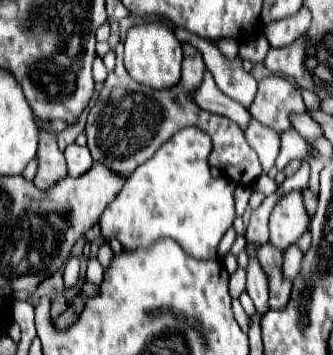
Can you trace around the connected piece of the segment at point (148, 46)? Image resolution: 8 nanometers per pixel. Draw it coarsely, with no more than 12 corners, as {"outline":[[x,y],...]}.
{"outline":[[163,20],[127,30],[125,68],[149,88],[175,86],[183,48]]}

